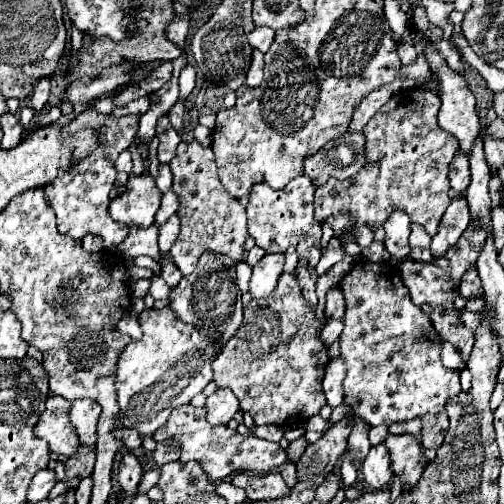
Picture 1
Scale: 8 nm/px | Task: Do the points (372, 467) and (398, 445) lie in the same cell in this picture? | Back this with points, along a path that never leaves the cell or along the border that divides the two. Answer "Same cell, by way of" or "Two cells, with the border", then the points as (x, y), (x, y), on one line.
Two cells, with the border (384, 443), (385, 446), (387, 446), (387, 448), (389, 449), (390, 469), (394, 475)

